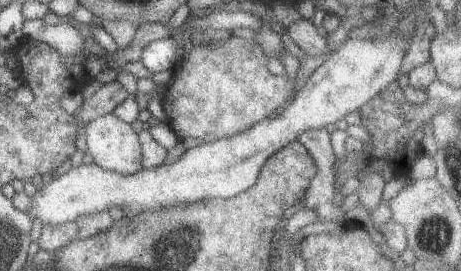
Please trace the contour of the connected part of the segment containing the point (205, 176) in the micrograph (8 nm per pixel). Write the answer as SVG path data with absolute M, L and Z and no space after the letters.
M401 19L396 25L393 35L388 38L379 39L346 39L339 48L319 64L311 72L305 84L292 96L289 104L283 108L279 116L269 115L250 128L232 135L228 138L219 138L212 142L197 144L193 148L187 148L171 164L161 164L150 168L141 168L131 175L121 175L116 171L109 171L94 163L79 164L69 168L65 174L51 179L47 184L41 184L35 194L31 196L30 208L27 210L28 216L33 220L38 218L42 224L61 225L70 221L75 221L81 215L94 214L100 211L108 211L114 207L128 208L132 212L144 212L147 210L167 209L176 205L191 204L197 200L221 196L230 198L244 192L252 186L257 178L263 162L280 150L289 142L296 141L299 134L309 130L317 130L326 127L330 123L344 118L348 113L358 111L379 91L384 90L392 81L396 80L398 69L405 55L413 28L410 19Z

